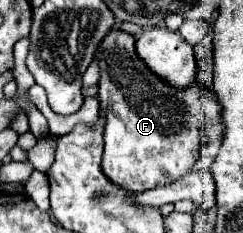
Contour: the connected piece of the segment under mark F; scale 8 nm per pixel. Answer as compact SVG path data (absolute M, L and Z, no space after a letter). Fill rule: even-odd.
M113 27L99 45L97 59L101 67L99 101L101 107L107 111L105 151L103 151L101 171L105 173L105 177L109 177L111 183L131 193L141 193L147 189L155 189L159 185L167 185L185 175L189 169L193 169L195 153L201 153L203 141L207 141L207 147L221 145L223 125L219 123L219 103L215 101L215 95L209 89L199 89L197 81L183 91L161 83L159 77L155 77L147 67L143 67L143 61L135 53L133 35Z

